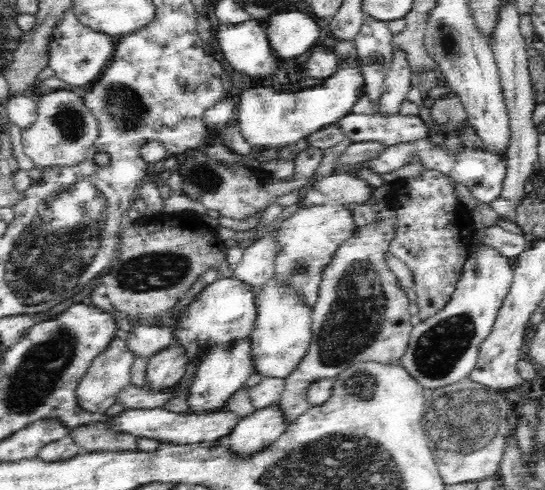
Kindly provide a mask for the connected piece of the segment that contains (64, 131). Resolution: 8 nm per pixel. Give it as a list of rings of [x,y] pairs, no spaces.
[[[64,90],[44,91],[37,97],[38,115],[32,127],[22,131],[23,151],[36,168],[80,165],[99,136],[98,120],[86,107],[82,95]]]

